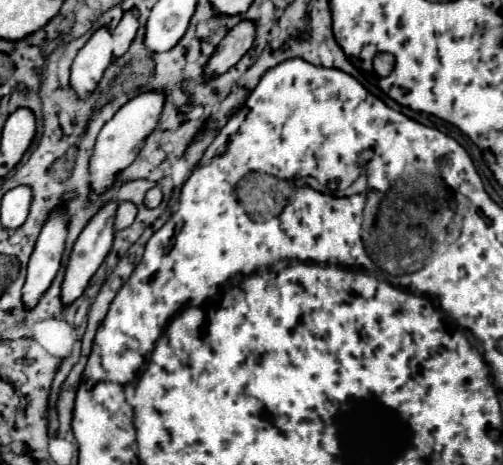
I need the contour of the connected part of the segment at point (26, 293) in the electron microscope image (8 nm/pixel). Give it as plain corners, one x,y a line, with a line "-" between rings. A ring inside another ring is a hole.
56,211
54,215
48,217
46,225
42,227
34,253
30,255
26,283
22,287
24,309
36,307
36,303
50,287
52,279
60,269
60,259
62,259
64,241
66,241
66,223
68,223
68,215
62,211

